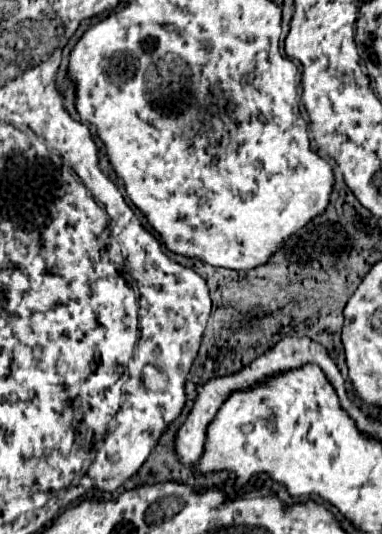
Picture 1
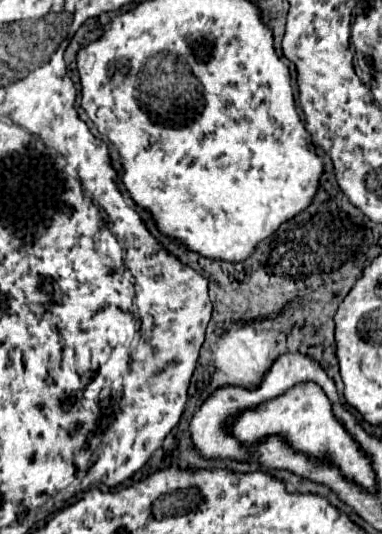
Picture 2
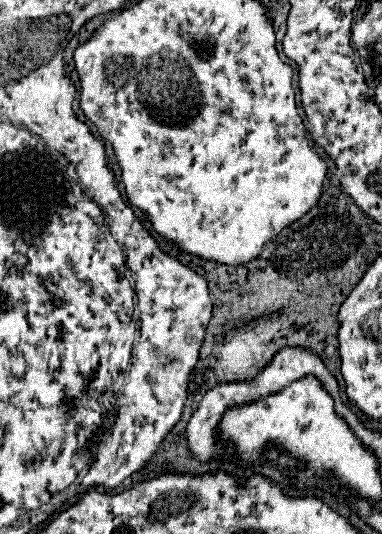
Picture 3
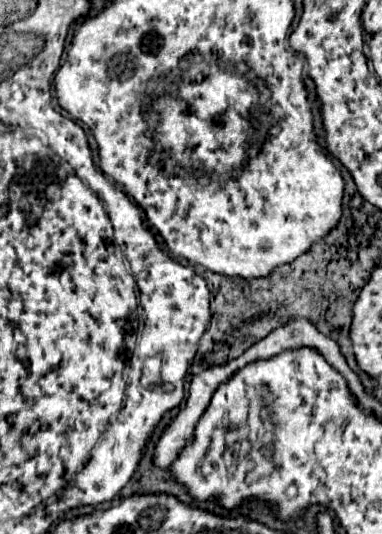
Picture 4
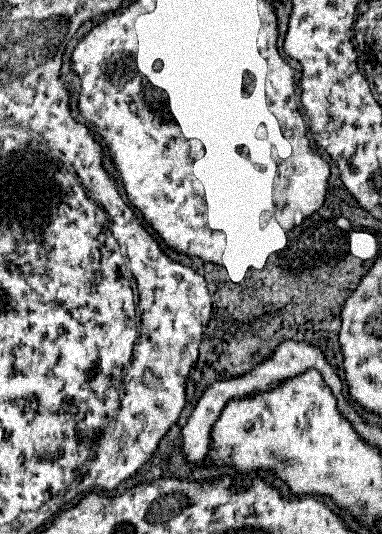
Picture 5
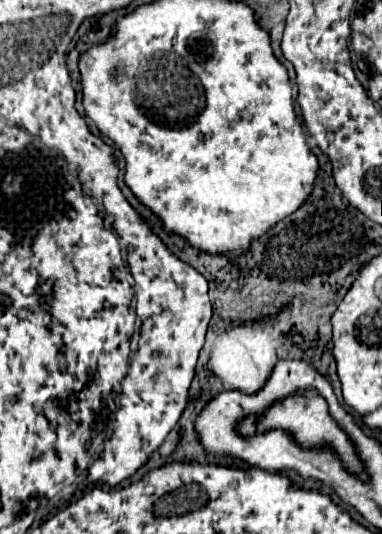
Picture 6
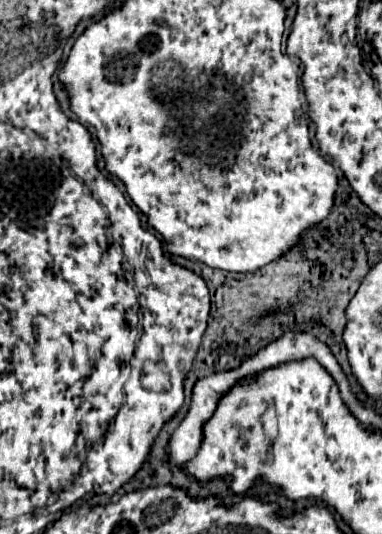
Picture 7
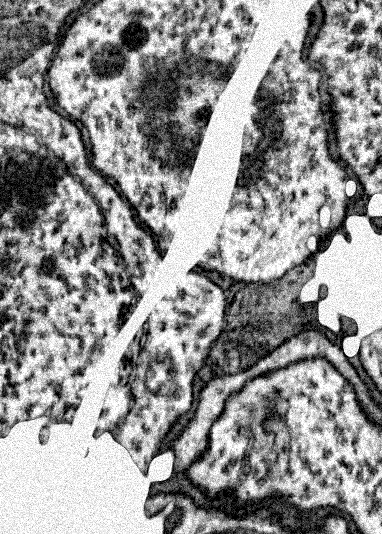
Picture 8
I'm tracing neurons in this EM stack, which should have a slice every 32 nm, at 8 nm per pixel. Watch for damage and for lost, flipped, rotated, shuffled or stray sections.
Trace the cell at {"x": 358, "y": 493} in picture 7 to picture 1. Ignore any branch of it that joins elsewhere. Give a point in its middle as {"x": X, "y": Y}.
{"x": 317, "y": 452}

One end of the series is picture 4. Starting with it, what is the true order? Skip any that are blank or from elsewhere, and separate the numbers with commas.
4, 8, 7, 1, 5, 3, 2, 6

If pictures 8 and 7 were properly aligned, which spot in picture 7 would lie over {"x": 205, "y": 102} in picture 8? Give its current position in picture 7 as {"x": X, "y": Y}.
{"x": 218, "y": 108}

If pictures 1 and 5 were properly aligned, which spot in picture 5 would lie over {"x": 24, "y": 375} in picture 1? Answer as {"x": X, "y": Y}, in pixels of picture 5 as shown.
{"x": 24, "y": 375}

